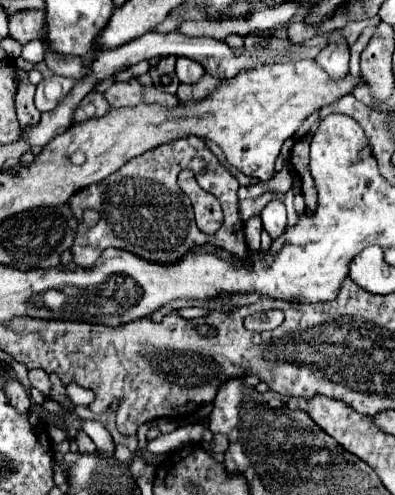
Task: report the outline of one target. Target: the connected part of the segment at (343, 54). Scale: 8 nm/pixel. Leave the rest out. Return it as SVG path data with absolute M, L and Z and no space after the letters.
M328 43L314 61L328 73L328 77L332 81L344 79L348 75L348 61L350 61L348 45L346 43Z

